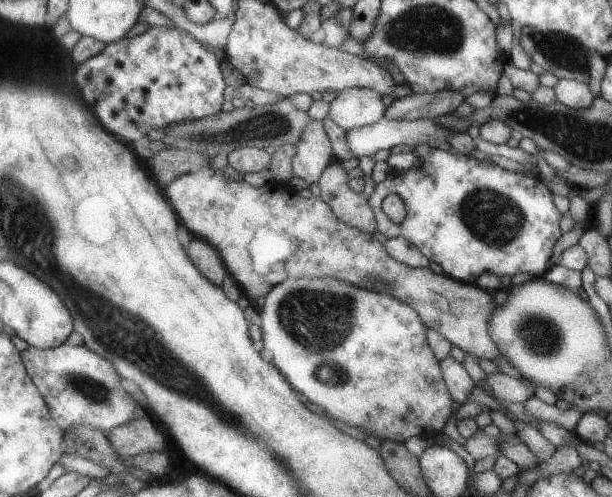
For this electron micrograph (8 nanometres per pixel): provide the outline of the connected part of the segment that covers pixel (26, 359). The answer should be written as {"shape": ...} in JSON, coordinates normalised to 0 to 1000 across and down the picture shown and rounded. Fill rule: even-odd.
{"shape":[[[108,686],[95,698],[77,704],[47,696],[33,710],[42,746],[59,779],[64,781],[65,795],[75,805],[90,851],[105,869],[118,857],[137,853],[173,871],[183,861],[216,849],[230,827],[221,803],[196,773],[198,757],[188,746],[186,732],[165,714],[147,706],[137,690],[118,694]]]}

